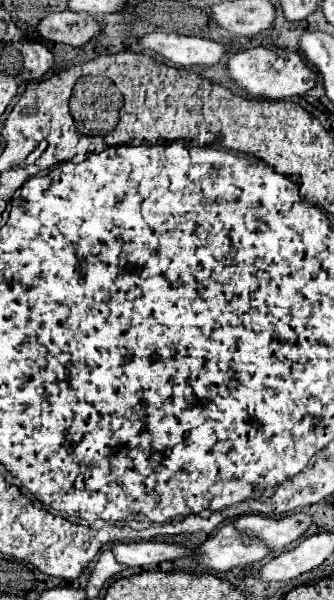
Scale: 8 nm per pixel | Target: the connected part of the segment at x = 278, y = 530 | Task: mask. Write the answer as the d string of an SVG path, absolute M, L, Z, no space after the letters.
M294 513L282 519L268 519L260 515L244 515L234 519L234 527L238 531L252 531L274 551L282 551L284 547L298 541L310 525L312 517L308 513Z

